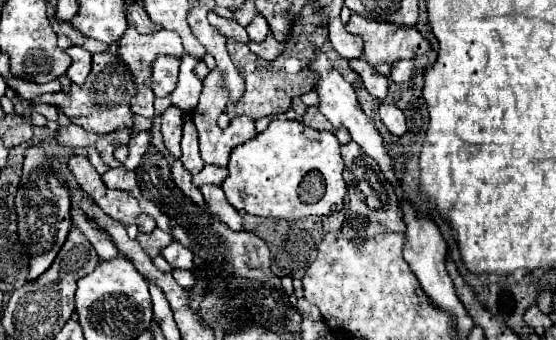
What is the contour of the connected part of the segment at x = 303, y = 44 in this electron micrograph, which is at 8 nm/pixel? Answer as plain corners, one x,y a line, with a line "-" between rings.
293,22
289,40
285,42
283,54
279,54
273,62
267,62
255,54
249,52
249,48
243,42
237,42
235,38
227,38
227,50
237,70
241,72
245,80
245,96
239,106
231,112
231,116
251,116
253,120
261,116
277,116
289,110
291,98
305,94
307,90
315,88
315,74
311,74
311,58
315,58
315,46
321,46
325,42
325,24
315,26
317,34
307,34
305,22

